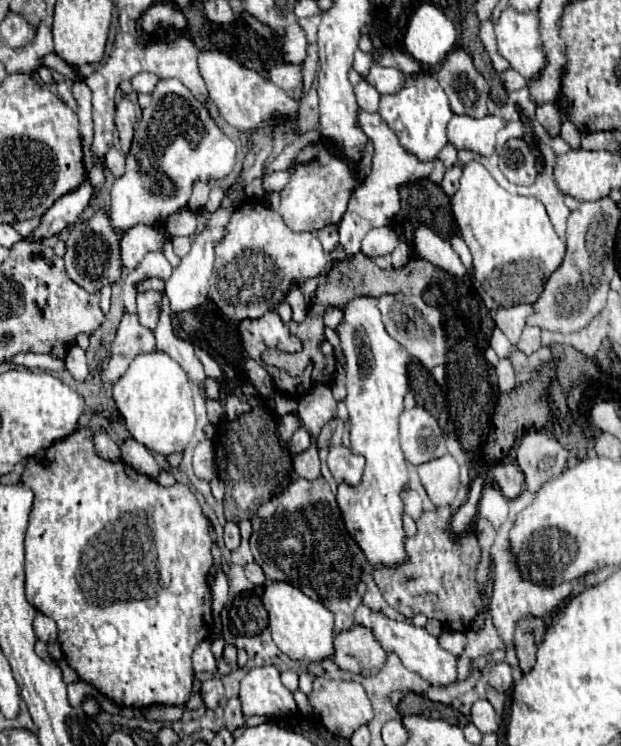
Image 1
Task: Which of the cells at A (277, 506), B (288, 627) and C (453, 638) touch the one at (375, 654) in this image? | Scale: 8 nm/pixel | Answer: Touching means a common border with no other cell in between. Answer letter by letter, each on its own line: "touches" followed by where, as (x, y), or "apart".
A: touches (345, 629)
B: touches (334, 646)
C: apart

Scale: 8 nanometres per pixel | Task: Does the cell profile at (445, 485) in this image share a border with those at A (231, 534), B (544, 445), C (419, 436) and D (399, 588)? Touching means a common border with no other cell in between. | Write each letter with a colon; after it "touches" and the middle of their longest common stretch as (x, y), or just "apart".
A: apart
B: apart
C: touches (430, 459)
D: touches (451, 502)

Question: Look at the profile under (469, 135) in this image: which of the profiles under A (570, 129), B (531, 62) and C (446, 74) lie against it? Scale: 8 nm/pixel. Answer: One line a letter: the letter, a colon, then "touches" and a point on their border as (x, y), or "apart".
A: apart
B: apart
C: touches (470, 115)

